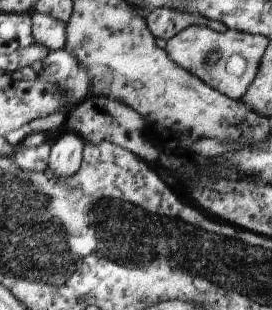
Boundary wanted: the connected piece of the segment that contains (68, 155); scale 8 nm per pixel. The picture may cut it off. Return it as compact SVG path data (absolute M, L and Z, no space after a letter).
M65 131L51 147L49 170L58 177L70 178L82 169L86 141L84 137Z

